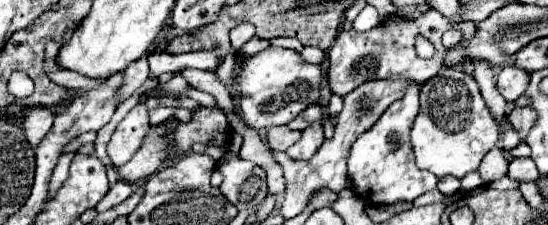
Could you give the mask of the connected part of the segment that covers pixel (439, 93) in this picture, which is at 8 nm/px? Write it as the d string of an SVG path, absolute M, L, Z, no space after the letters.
M449 68L421 86L421 112L411 130L411 144L421 170L433 172L437 178L447 174L463 178L479 168L483 156L497 140L499 122L491 116L471 74Z

